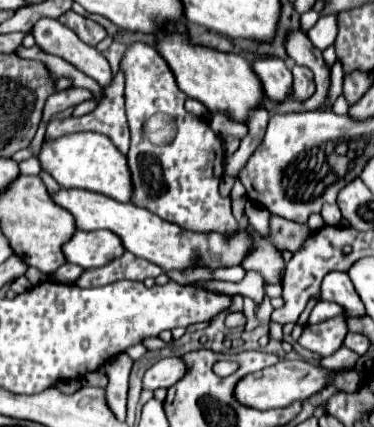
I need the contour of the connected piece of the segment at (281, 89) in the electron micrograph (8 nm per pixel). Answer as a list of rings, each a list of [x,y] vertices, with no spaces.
[[[275,56],[259,58],[259,60],[251,62],[251,68],[257,74],[257,78],[261,80],[263,92],[271,100],[279,102],[279,100],[287,98],[293,76],[291,76],[291,70],[287,68],[287,64],[281,58],[275,58]]]

